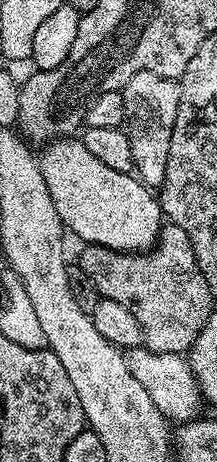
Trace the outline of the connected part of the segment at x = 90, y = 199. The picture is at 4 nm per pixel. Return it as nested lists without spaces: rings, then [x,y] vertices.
[[[67,137],[61,141],[50,141],[40,151],[40,162],[44,173],[44,185],[48,185],[48,193],[52,193],[52,201],[56,205],[56,213],[60,217],[63,228],[70,231],[83,244],[92,247],[107,247],[113,251],[132,251],[145,253],[158,242],[158,233],[164,226],[164,216],[159,196],[147,187],[141,179],[131,172],[120,169],[108,169],[93,153],[82,144],[81,138]]]

